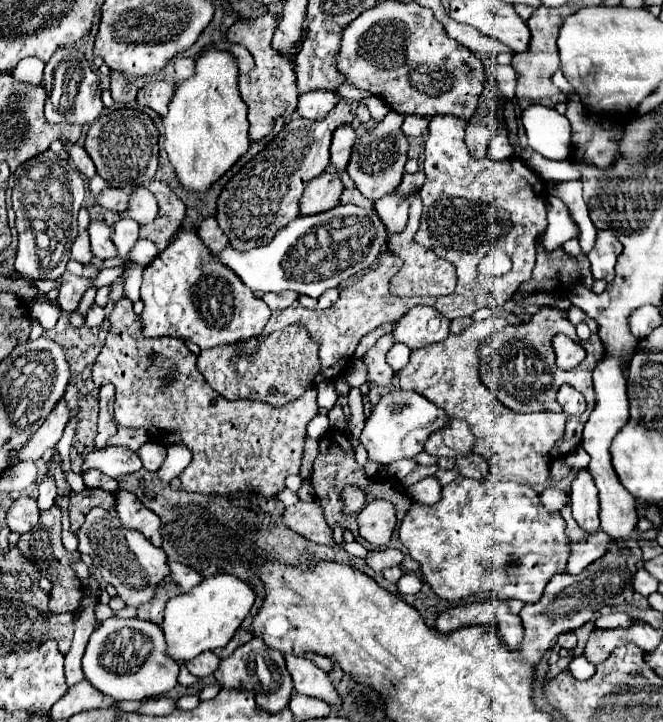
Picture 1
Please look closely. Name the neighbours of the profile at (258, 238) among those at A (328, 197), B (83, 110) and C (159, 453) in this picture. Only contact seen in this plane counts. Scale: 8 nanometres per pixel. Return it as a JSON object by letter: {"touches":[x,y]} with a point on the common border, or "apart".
{"A":{"touches":[304,189]},"B":"apart","C":"apart"}

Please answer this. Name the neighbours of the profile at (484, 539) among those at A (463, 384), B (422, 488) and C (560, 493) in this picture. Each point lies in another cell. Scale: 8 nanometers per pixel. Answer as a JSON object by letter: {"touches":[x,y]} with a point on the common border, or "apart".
{"A":{"touches":[519,482]},"B":{"touches":[431,504]},"C":{"touches":[544,505]}}

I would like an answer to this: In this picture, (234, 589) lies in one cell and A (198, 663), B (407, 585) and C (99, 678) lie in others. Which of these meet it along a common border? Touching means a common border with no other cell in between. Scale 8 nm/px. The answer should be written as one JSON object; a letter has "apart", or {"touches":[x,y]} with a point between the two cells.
{"A":{"touches":[198,654]},"B":"apart","C":{"touches":[165,646]}}

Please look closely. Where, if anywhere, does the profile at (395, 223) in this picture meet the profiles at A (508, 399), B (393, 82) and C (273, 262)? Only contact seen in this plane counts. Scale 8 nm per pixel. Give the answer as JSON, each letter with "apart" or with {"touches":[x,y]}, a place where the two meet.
{"A":"apart","B":"apart","C":{"touches":[381,222]}}

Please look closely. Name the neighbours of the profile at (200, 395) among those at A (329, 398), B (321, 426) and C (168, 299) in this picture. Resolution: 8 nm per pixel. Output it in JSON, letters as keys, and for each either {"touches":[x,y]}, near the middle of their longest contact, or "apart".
{"A":{"touches":[316,397]},"B":{"touches":[307,424]},"C":{"touches":[156,337]}}

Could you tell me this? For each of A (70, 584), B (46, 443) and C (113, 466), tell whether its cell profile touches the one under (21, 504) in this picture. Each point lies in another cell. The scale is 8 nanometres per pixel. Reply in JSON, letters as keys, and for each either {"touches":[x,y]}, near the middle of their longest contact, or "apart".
{"A":{"touches":[34,527]},"B":"apart","C":"apart"}

